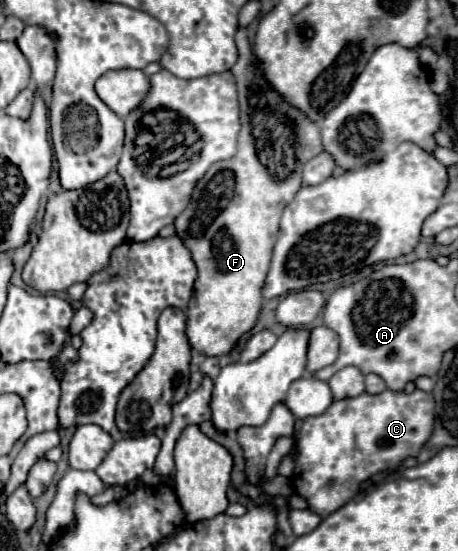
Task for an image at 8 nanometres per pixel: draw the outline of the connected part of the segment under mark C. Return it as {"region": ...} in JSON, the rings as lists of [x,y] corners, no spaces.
{"region":[[[385,390],[377,396],[363,392],[355,398],[335,400],[321,416],[309,416],[303,420],[295,452],[295,472],[291,476],[295,494],[307,500],[311,512],[319,514],[321,518],[327,518],[331,512],[347,504],[357,494],[359,484],[365,482],[369,476],[383,470],[395,470],[405,458],[417,456],[421,446],[431,436],[433,420],[435,420],[435,400],[431,392],[423,390],[415,390],[411,394]]]}

